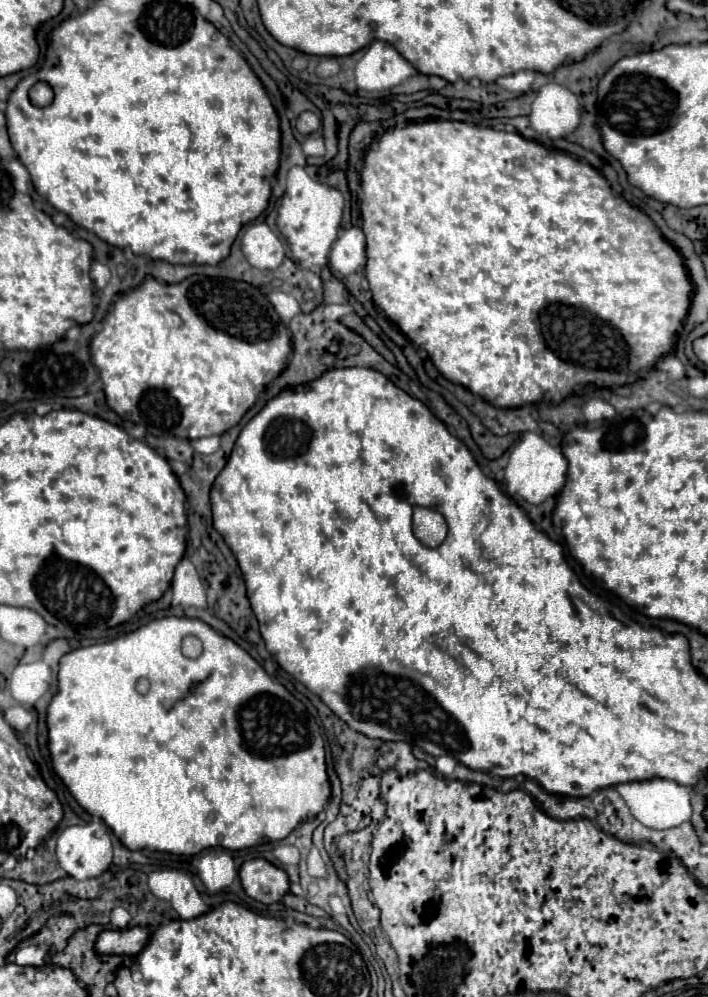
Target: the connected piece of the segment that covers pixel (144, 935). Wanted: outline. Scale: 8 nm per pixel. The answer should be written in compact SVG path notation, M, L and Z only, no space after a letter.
M142 926L126 930L104 930L96 938L96 952L100 954L118 954L118 956L136 956L148 942L148 930Z

